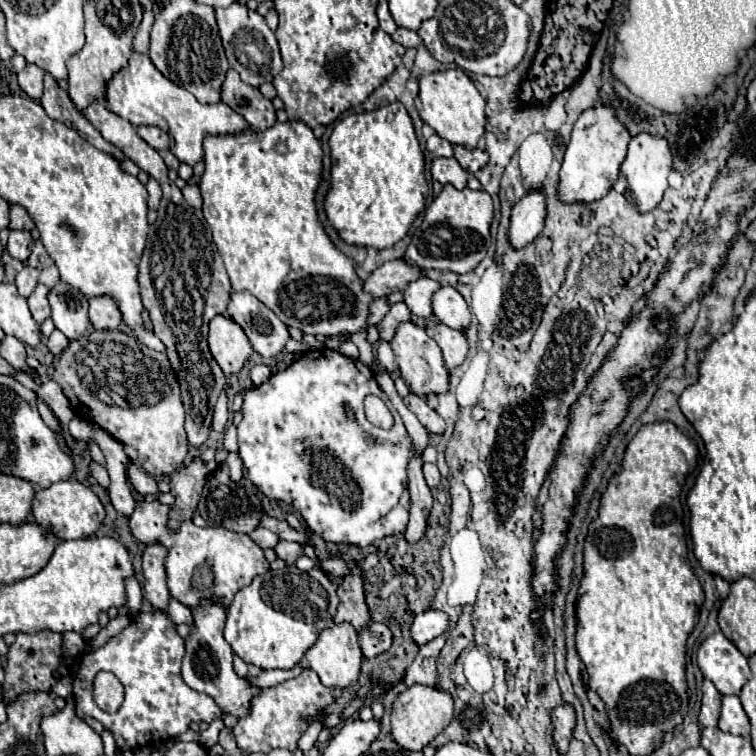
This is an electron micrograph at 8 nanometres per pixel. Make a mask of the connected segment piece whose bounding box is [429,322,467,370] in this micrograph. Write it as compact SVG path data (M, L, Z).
M441 322L433 324L429 328L431 332L431 338L439 344L441 352L443 352L443 358L445 358L445 366L447 370L453 370L455 366L459 366L465 356L467 356L467 342L465 342L465 336L463 332L459 330L453 330Z

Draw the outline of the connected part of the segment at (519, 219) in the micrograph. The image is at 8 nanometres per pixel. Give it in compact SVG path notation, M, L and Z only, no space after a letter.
M527 192L511 210L511 222L507 230L509 246L515 250L531 244L543 230L545 220L545 200L543 192Z

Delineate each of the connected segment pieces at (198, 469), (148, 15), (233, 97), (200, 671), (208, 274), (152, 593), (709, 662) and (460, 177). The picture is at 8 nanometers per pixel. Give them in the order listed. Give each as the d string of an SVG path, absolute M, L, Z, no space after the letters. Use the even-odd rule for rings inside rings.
M195 458L189 466L185 466L183 470L171 476L169 484L171 484L171 494L175 496L175 504L171 506L169 514L171 528L177 528L181 520L191 518L193 510L197 508L201 488L205 484L205 476L209 476L209 472L213 472L215 468L217 464L203 464L199 458Z
M151 10L143 12L143 20L141 20L135 40L133 40L133 50L139 54L147 54L147 50L149 50L149 30L153 26L153 18L155 18L155 14Z
M229 68L223 88L221 88L221 102L241 114L251 128L265 130L275 124L275 108L269 98L265 98L259 88L253 88L241 82L239 74Z
M217 596L201 598L193 608L193 624L191 634L185 638L185 656L183 656L183 680L187 686L209 694L223 712L245 716L249 712L249 700L257 688L247 686L245 678L239 678L233 670L233 650L223 638L225 626L225 608Z
M91 102L81 114L101 132L107 142L123 150L129 160L133 160L141 170L149 172L149 176L153 176L163 188L161 206L157 210L159 218L149 228L147 246L139 262L139 290L143 306L149 310L155 336L167 346L169 362L181 384L189 444L201 446L207 442L207 434L211 430L211 414L217 396L227 384L225 374L209 354L207 324L213 316L225 310L231 292L229 276L221 256L217 254L203 214L185 204L181 190L167 178L167 166L159 152L139 138L127 120L109 112L101 102Z
M151 544L143 552L143 574L145 574L145 598L155 606L165 610L165 600L169 600L169 588L165 584L165 548Z
M721 632L707 636L697 650L697 664L721 694L739 694L749 680L747 658Z
M435 158L431 164L431 176L433 180L451 184L457 190L463 190L467 186L467 172L457 164L455 158Z

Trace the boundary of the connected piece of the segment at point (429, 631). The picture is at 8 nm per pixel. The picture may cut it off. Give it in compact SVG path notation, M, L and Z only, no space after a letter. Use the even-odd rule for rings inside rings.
M425 610L415 616L411 626L411 638L417 646L423 646L443 634L447 628L447 614L439 610Z

